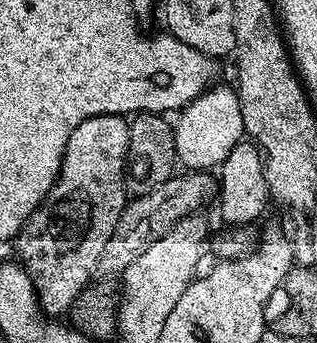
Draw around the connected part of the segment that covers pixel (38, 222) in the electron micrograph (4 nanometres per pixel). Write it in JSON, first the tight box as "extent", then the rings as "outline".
{"extent":[18,116,131,318],"outline":[[[94,116],[81,121],[73,130],[73,134],[69,134],[69,142],[65,146],[55,185],[19,231],[18,263],[31,276],[31,287],[39,307],[52,318],[62,317],[62,312],[63,315],[70,313],[75,299],[92,283],[94,276],[91,275],[96,275],[101,253],[105,250],[105,242],[109,242],[113,226],[117,226],[117,218],[121,218],[121,210],[127,204],[129,193],[125,173],[127,151],[131,141],[130,129],[130,123],[123,116]]]}

